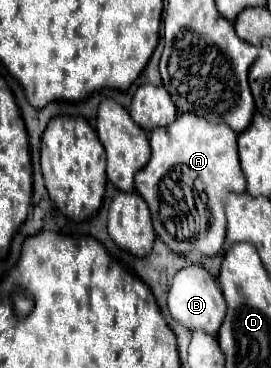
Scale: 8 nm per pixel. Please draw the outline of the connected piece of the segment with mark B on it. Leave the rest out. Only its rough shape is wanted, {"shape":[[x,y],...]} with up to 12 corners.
{"shape":[[202,264],[176,272],[170,314],[212,336],[226,302]]}

